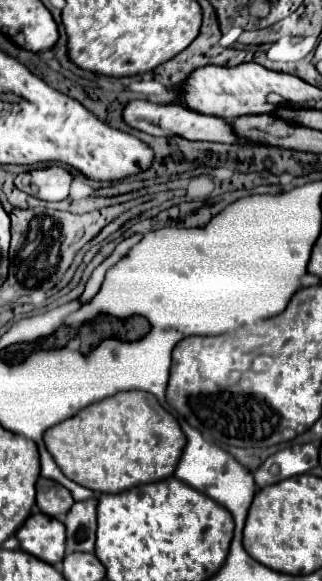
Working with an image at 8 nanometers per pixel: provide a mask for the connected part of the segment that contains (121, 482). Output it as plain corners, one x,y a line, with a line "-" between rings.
141,390
117,392
75,416
51,426
43,442
57,466
77,484
93,492
123,492
133,484
163,480
175,472
185,436
177,420

